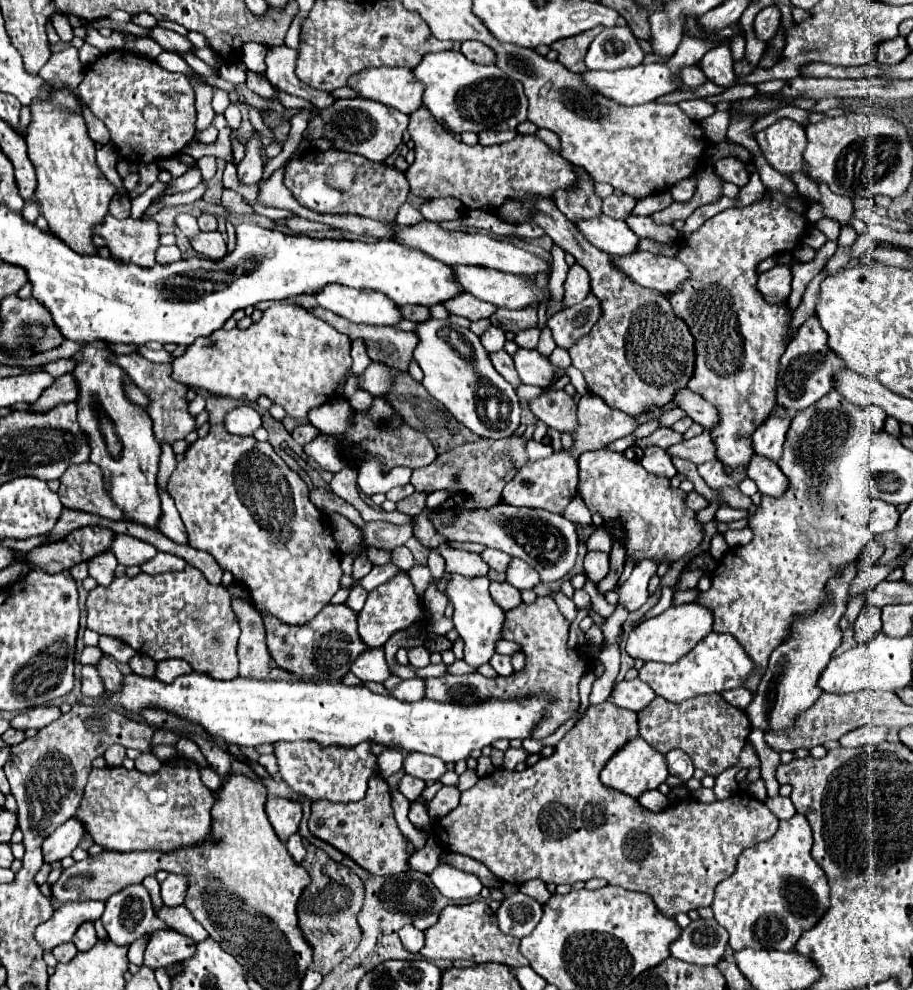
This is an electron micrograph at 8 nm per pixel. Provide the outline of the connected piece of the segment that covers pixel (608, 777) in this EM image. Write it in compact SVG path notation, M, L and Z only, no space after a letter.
M634 737L622 749L618 749L618 753L614 753L614 757L604 765L600 773L602 783L606 783L608 787L616 787L618 791L628 793L632 797L638 797L646 789L656 789L660 783L666 781L666 777L668 777L668 765L664 755L660 755L642 737Z

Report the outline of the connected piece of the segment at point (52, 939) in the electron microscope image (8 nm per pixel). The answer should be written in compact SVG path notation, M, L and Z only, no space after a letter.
M90 901L90 903L66 903L54 911L54 915L40 923L34 937L40 947L50 953L56 945L70 941L74 931L84 921L96 921L102 915L104 901Z

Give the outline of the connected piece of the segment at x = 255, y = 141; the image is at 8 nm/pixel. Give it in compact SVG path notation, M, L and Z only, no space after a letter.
M254 133L246 143L246 155L238 163L238 177L242 183L258 183L262 179L264 163L262 163L262 143L260 137Z

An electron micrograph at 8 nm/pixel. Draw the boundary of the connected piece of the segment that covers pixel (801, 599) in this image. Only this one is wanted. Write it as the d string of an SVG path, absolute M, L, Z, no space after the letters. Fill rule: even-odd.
M832 389L828 395L824 395L818 403L810 405L808 409L798 411L786 435L782 463L778 463L782 467L782 473L790 479L790 491L786 491L786 495L778 499L766 495L762 497L756 515L748 521L750 527L754 529L754 539L748 545L728 549L728 553L720 559L718 567L712 573L714 577L710 591L702 593L696 599L698 603L714 611L714 631L734 635L738 641L742 641L746 653L754 657L754 661L758 661L760 669L746 681L746 689L756 691L758 679L766 669L770 651L774 651L774 647L782 643L782 637L786 637L792 617L798 613L810 613L814 611L814 607L818 607L818 603L822 601L822 587L830 577L830 567L838 567L838 563L846 563L846 559L858 559L866 543L872 539L870 529L852 525L836 513L836 505L828 497L824 497L824 483L830 479L828 467L834 459L834 447L846 441L846 433L850 429L880 431L884 427L884 419L886 413L882 409L858 407L846 401L836 389ZM826 543L834 543L834 551L826 551Z

